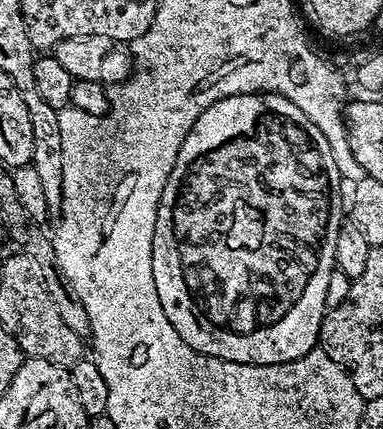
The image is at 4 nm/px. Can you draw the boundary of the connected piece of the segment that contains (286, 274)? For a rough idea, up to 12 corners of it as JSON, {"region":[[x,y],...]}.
{"region":[[221,98],[165,182],[165,318],[242,364],[318,345],[345,219],[325,134]]}

